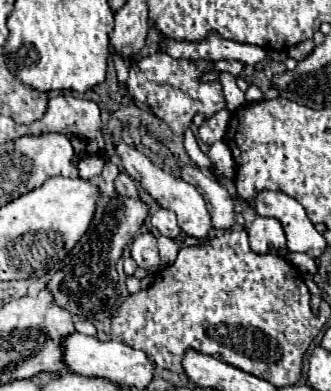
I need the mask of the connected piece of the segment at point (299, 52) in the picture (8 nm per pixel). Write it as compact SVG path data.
M304 41L304 43L300 43L300 45L290 47L290 49L288 49L288 57L300 61L300 59L306 59L312 49L314 49L314 43L312 43L312 41Z

